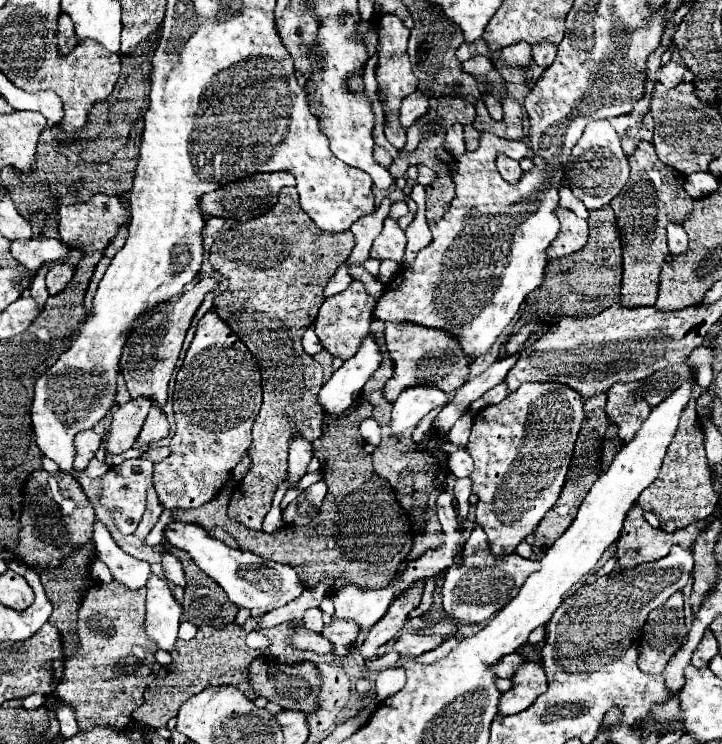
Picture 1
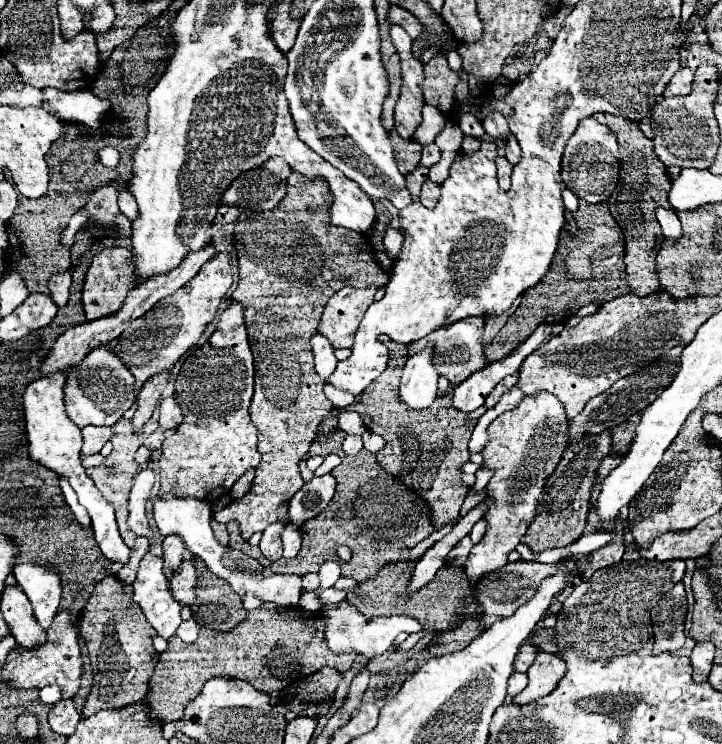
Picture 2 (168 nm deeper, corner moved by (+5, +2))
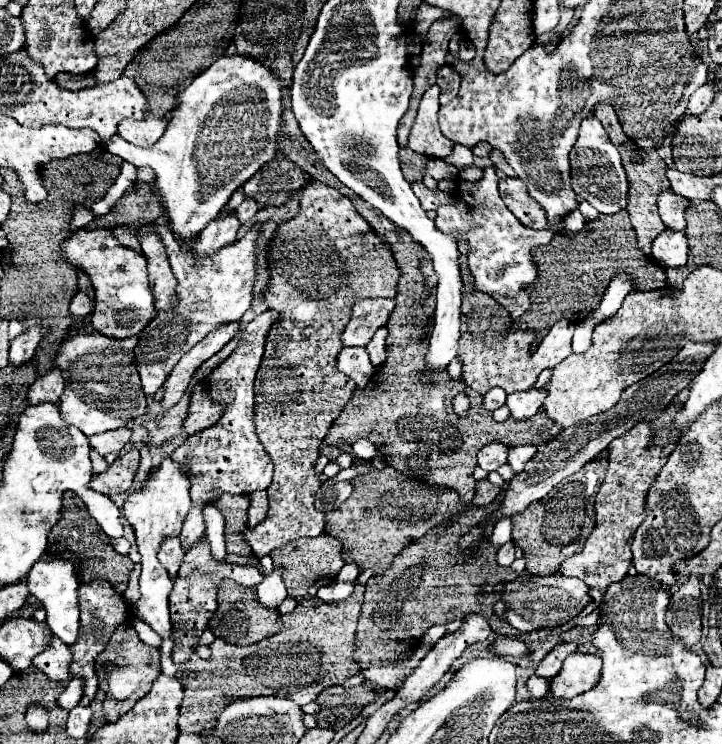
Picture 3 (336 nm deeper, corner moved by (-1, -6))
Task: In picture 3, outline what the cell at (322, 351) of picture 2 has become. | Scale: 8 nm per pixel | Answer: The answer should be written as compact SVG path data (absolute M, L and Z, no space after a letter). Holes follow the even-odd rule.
M344 348L338 356L338 370L350 376L358 388L366 388L374 374L366 348Z

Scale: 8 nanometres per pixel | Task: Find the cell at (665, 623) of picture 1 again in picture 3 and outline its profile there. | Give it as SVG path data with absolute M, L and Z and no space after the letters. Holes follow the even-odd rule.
M690 576L672 594L666 612L666 624L686 648L692 648L702 638L702 594L698 584L700 578Z

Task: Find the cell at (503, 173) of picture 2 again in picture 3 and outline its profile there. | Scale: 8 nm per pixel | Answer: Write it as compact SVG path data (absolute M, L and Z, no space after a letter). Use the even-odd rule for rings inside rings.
M502 178L498 190L500 190L500 198L504 200L506 208L524 226L534 228L534 230L548 228L544 210L540 208L540 204L536 200L532 200L532 196L526 190L526 184L520 178Z

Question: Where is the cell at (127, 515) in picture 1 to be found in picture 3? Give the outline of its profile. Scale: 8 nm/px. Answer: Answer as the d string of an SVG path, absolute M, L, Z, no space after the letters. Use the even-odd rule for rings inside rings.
M166 538L162 548L160 548L160 552L158 552L158 560L170 572L172 578L178 574L182 558L184 558L184 550L182 550L180 542L174 540L174 538Z

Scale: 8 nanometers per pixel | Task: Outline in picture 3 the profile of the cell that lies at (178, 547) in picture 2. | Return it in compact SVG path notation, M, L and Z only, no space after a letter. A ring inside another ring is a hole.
M192 502L192 510L188 512L180 534L184 550L188 550L200 538L200 534L204 534L204 506L204 502Z

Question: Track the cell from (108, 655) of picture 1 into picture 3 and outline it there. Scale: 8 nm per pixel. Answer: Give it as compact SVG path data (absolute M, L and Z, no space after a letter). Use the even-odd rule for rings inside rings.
M130 612L128 620L118 626L118 630L114 632L114 636L110 638L106 650L96 658L96 676L98 676L98 686L104 690L106 694L106 700L104 700L104 708L106 708L106 718L110 722L112 714L108 710L108 704L110 702L120 702L120 704L136 704L140 698L144 698L150 688L152 688L152 682L160 676L160 652L158 648L152 648L152 646L146 646L134 626L132 626L132 618L134 614Z

